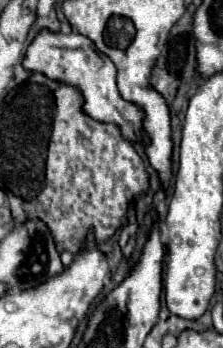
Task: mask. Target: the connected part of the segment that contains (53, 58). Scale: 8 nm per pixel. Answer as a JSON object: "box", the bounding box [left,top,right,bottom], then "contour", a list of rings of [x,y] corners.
{"box":[23,29,143,141],"contour":[[[41,29],[39,35],[27,47],[23,67],[29,71],[45,73],[45,75],[49,75],[49,79],[57,79],[61,83],[79,87],[85,97],[87,115],[91,115],[97,121],[117,123],[129,141],[141,139],[143,113],[133,103],[127,103],[121,99],[121,95],[117,91],[117,83],[115,83],[117,69],[115,69],[113,61],[107,55],[101,55],[85,35],[81,35],[77,31],[65,35],[65,33],[53,33],[49,29]]]}

